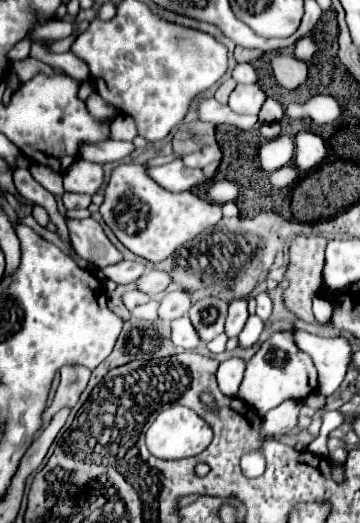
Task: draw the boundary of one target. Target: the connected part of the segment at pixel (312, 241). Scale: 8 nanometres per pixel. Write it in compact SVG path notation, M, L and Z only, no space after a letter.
M298 235L292 239L290 243L290 261L288 261L288 267L284 271L284 279L288 281L288 287L284 289L284 305L290 313L294 313L298 319L306 321L306 323L312 323L312 325L318 325L314 315L312 315L312 299L314 295L320 295L326 291L324 287L322 271L325 264L325 248L327 240L320 235Z

